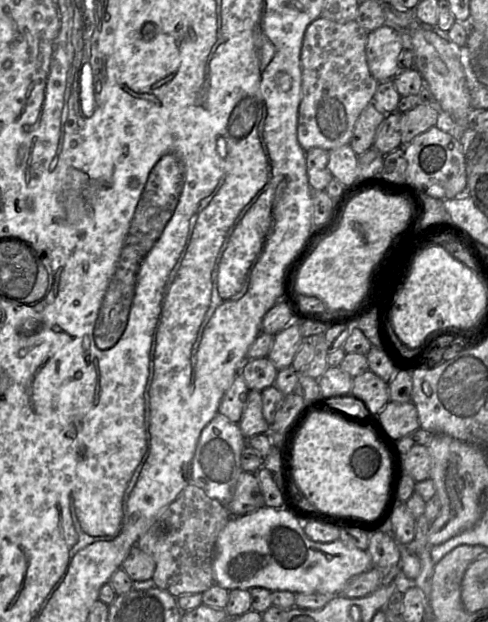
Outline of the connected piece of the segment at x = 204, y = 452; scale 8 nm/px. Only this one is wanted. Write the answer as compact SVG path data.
M218 413L201 431L192 459L191 483L201 488L211 499L227 505L241 472L241 454L247 445L238 423Z

